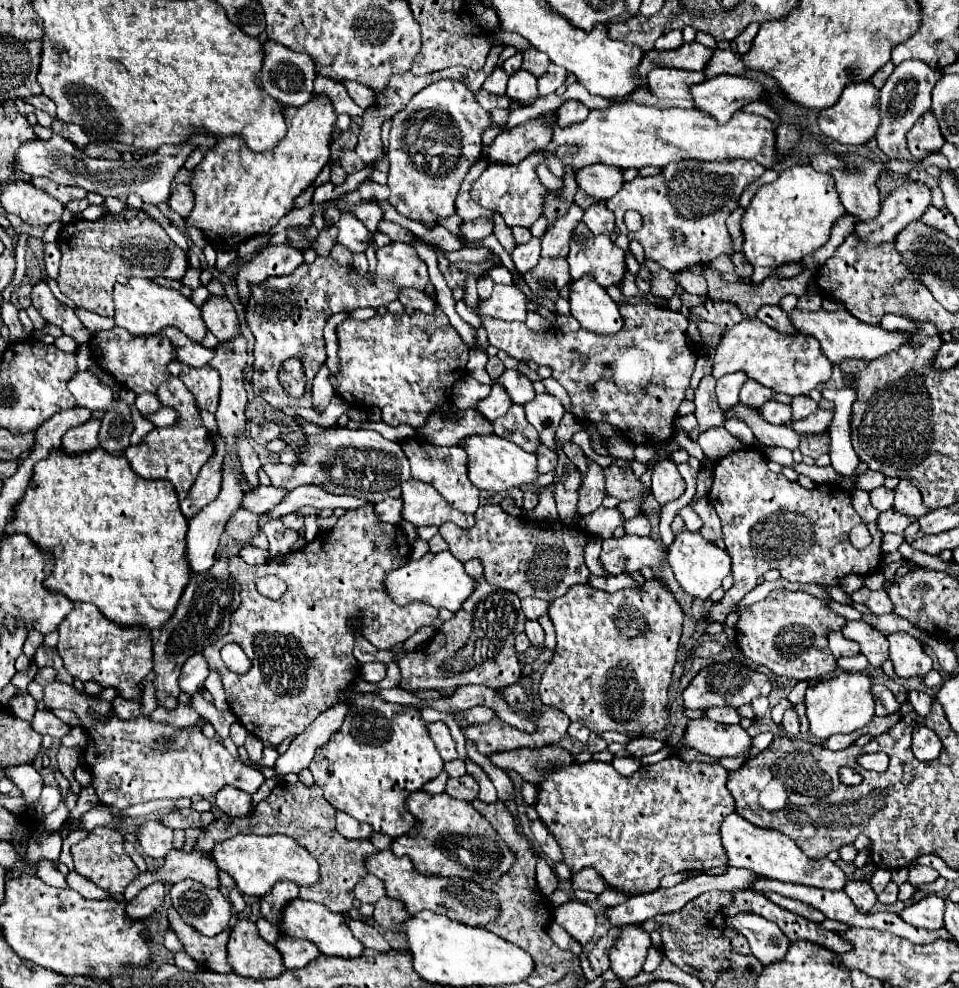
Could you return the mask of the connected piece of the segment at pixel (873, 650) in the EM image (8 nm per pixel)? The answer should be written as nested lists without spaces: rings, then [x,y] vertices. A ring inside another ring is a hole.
[[[865,620],[847,622],[841,632],[847,640],[855,640],[861,646],[861,652],[867,656],[871,666],[879,668],[889,658],[889,642],[885,634],[881,634],[877,628],[873,628]]]

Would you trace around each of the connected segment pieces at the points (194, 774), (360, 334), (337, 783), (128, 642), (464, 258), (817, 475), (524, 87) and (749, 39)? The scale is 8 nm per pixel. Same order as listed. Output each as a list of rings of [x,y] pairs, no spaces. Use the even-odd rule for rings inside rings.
[[[59,680],[45,686],[43,702],[49,710],[67,708],[77,714],[79,726],[89,738],[83,762],[91,770],[95,794],[99,796],[99,802],[111,804],[119,810],[155,798],[191,798],[197,794],[207,798],[227,784],[247,794],[255,794],[265,780],[259,770],[249,768],[231,756],[221,742],[205,738],[199,728],[173,728],[171,724],[153,722],[151,718],[117,720],[117,716],[111,714],[111,702],[77,692],[71,684]],[[89,708],[107,716],[107,720],[91,720],[87,716]]]
[[[435,308],[435,314],[427,316],[425,312],[413,314],[377,314],[369,320],[347,318],[337,328],[339,338],[339,358],[341,372],[335,376],[333,390],[339,394],[349,406],[359,410],[379,406],[383,414],[383,422],[389,426],[407,424],[411,428],[419,428],[427,422],[429,412],[433,412],[439,404],[447,402],[455,380],[465,376],[465,364],[469,346],[461,340],[459,332],[449,324],[449,318],[441,308]]]
[[[367,692],[359,694],[353,702],[349,702],[349,712],[345,716],[343,726],[327,744],[317,748],[309,770],[315,778],[315,784],[323,788],[325,800],[335,808],[359,822],[367,822],[375,832],[383,832],[391,838],[399,838],[407,834],[415,826],[415,818],[405,808],[405,800],[411,792],[423,788],[429,780],[439,776],[443,770],[443,760],[429,738],[427,724],[421,718],[417,708],[403,708],[401,704],[391,704],[381,700],[377,694]]]
[[[73,604],[71,614],[59,624],[59,642],[57,642],[57,652],[63,660],[65,670],[81,682],[95,680],[101,686],[117,688],[119,696],[127,700],[138,700],[138,684],[153,670],[151,668],[151,634],[149,632],[139,632],[139,628],[117,628],[117,624],[111,624],[93,604]]]
[[[463,246],[461,250],[457,250],[457,252],[447,252],[445,254],[451,262],[475,262],[475,264],[479,264],[481,260],[485,260],[487,256],[491,256],[491,250],[489,248],[467,248],[467,246]]]
[[[803,462],[795,464],[793,469],[799,475],[805,475],[811,478],[816,484],[834,484],[838,478],[838,474],[832,466],[819,467],[816,465],[809,466]]]
[[[521,68],[519,72],[515,72],[515,76],[509,78],[507,96],[523,106],[529,106],[537,98],[537,78]]]
[[[753,22],[753,24],[749,24],[749,26],[735,38],[735,42],[737,42],[737,52],[739,52],[739,54],[747,54],[747,50],[751,50],[751,44],[753,44],[753,38],[757,36],[757,30],[759,30],[759,24]]]

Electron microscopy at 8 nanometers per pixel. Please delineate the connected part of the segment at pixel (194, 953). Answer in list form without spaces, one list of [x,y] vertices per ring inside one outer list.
[[[169,908],[167,910],[167,920],[169,920],[169,930],[175,930],[175,934],[179,936],[179,940],[183,942],[187,954],[197,960],[201,966],[205,966],[207,970],[213,972],[229,972],[231,966],[227,964],[227,940],[229,940],[229,928],[225,928],[223,932],[219,932],[219,936],[203,936],[201,932],[195,932],[195,928],[191,928],[189,924],[183,924],[181,916]]]

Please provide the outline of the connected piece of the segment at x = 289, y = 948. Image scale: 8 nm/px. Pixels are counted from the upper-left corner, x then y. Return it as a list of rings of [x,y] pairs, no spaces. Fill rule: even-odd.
[[[279,936],[277,940],[277,950],[283,956],[283,964],[285,968],[293,970],[293,968],[303,968],[309,962],[313,962],[315,958],[319,958],[319,948],[315,948],[315,944],[307,942],[307,940],[297,940],[297,938],[289,938],[289,936]]]

